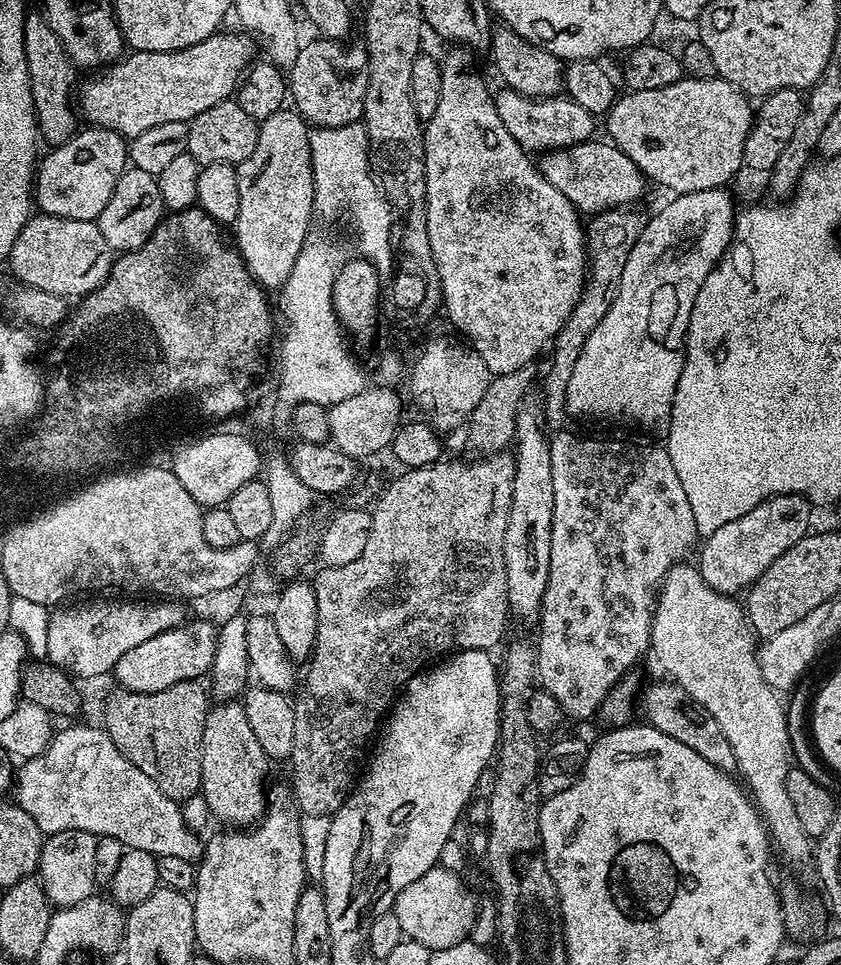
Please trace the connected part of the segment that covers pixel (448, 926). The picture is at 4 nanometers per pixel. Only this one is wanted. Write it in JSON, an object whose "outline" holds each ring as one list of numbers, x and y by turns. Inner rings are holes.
{"outline":[[439,866,426,870,418,882,410,882,392,903,391,912,402,925,405,937,422,942,430,949,449,948,469,939,476,920,476,900,468,893,466,885,455,872]]}

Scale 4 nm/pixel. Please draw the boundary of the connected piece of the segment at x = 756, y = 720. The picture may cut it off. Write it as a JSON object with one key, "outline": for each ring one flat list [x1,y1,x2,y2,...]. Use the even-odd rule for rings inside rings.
{"outline":[[688,563,674,565,660,583,656,608,652,612,651,655,656,655,657,662,664,667,663,675,667,679,682,686,682,690,686,690,686,694,690,694,696,704,714,714,718,726,722,726,722,734,726,734,726,739,730,741,730,750,734,750,736,772,755,804,760,819,764,821,771,843,778,852,780,850,785,862,794,871,811,873,814,868,814,840,806,834,806,830,802,830,802,822,794,810,790,794,786,794,786,774,790,767,792,743,788,737,785,701,762,678,758,637,748,621,745,605,741,601,739,604,736,596,724,596,718,590,706,586,699,567,695,563]]}

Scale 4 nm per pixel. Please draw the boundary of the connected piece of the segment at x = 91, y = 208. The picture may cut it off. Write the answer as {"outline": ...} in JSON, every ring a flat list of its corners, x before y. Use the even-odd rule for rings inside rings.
{"outline":[[81,127,65,144,55,145,49,151,52,153,39,161,34,177,35,207,46,216,99,221,106,202,110,202,110,194,114,194,114,186,118,186,118,178,122,178,125,168,129,167,128,145,125,137,109,128]]}

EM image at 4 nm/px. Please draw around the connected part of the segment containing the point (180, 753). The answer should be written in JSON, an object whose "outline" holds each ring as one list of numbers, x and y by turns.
{"outline":[[200,680,178,682,154,694,138,694,117,687,104,704,102,727,118,750,142,774,154,778,158,790,171,800,185,802,201,795,202,730,210,707,210,692]]}

